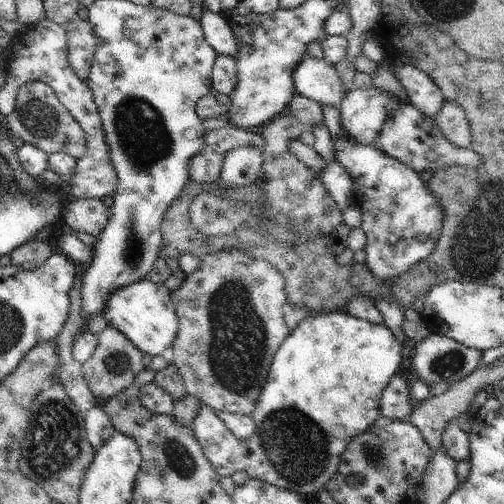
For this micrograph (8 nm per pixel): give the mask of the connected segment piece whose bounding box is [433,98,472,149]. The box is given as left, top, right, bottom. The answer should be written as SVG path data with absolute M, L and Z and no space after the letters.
M445 98L440 112L433 119L450 142L465 149L469 148L472 140L471 128L460 103Z

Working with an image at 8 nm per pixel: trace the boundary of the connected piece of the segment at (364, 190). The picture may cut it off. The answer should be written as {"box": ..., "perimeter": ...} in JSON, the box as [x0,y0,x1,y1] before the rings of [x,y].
{"box":[321,105,444,279],"perimeter":[[[321,105],[323,121],[335,143],[335,158],[347,170],[354,187],[363,194],[359,209],[363,214],[361,229],[366,233],[366,264],[377,279],[393,279],[424,260],[441,237],[444,213],[439,199],[429,190],[415,170],[379,151],[373,144],[346,141],[337,106]]]}

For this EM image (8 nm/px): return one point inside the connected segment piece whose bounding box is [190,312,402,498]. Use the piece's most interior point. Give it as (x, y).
(325, 385)

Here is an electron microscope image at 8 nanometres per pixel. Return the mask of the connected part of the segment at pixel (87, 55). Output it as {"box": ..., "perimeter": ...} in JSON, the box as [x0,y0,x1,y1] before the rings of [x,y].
{"box":[64,18,97,82],"perimeter":[[[73,18],[64,25],[64,30],[67,32],[70,66],[83,81],[87,82],[97,41],[93,26],[87,19]]]}

